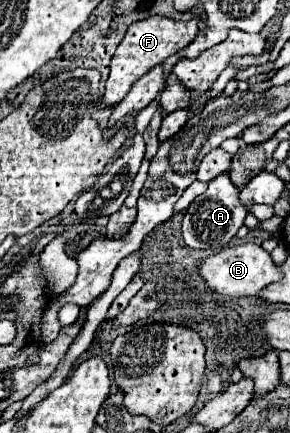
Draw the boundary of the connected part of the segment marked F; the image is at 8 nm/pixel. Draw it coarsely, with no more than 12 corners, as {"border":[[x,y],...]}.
{"border":[[148,17],[118,45],[100,109],[198,33],[198,19]]}

